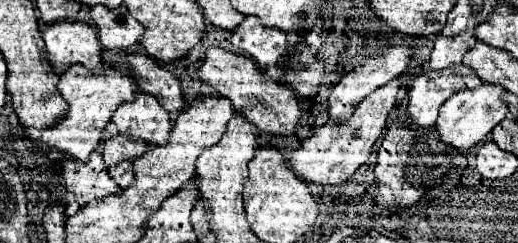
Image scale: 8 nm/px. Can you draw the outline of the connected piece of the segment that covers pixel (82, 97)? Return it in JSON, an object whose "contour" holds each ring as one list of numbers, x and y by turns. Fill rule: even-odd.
{"contour":[[72,65,64,75,60,75,58,93,70,105,68,117,64,117,58,125,48,129,24,129,24,135,26,139,38,145,56,147,64,153,70,153,74,159,88,161,90,153,102,141,102,129,106,129,112,113,118,109,120,103,132,101,138,93,138,87,134,75,128,69,120,71,112,67,112,69,104,69,102,73,92,73,86,67]]}

